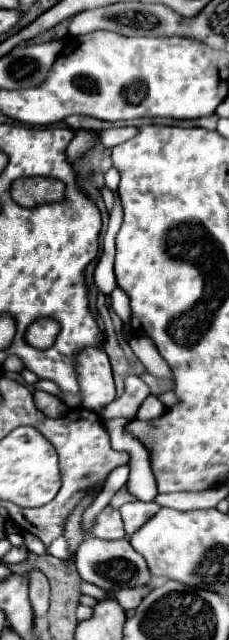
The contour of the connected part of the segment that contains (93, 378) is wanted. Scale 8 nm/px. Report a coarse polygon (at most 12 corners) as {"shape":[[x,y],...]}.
{"shape":[[101,348],[77,354],[83,406],[115,400],[111,364]]}

